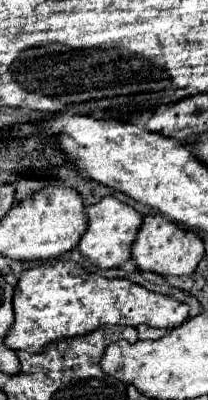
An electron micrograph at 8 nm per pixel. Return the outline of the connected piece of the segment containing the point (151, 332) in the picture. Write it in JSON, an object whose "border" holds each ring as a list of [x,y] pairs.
{"border":[[[138,325],[136,329],[138,329],[140,339],[160,339],[160,337],[164,337],[168,333],[164,329],[154,329],[154,327],[148,327],[148,325]]]}

